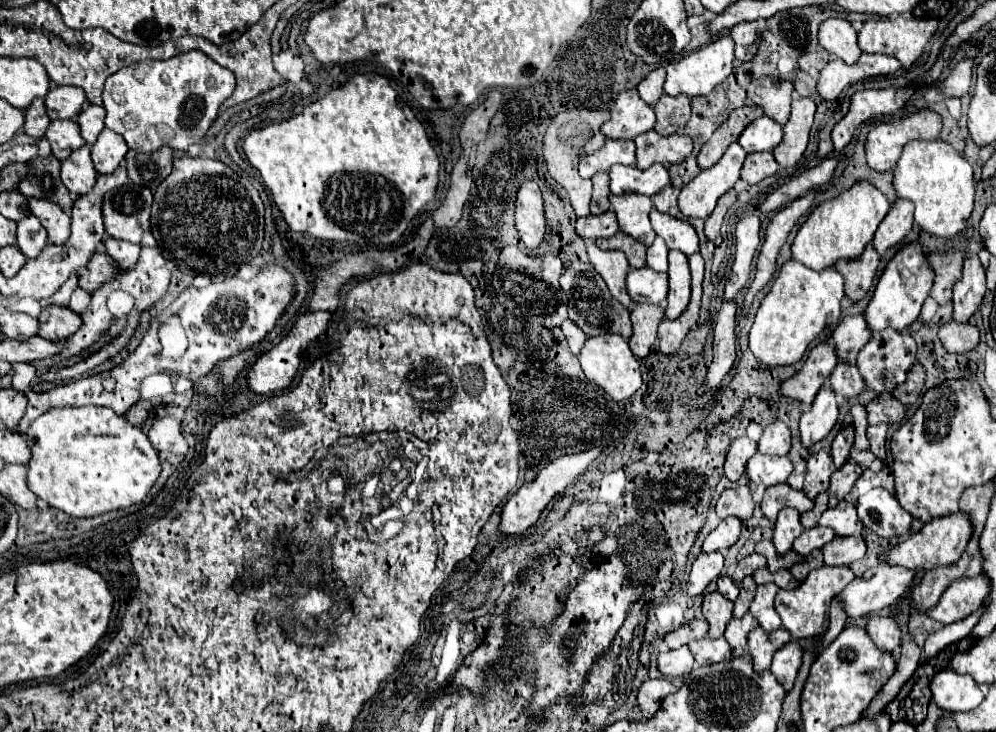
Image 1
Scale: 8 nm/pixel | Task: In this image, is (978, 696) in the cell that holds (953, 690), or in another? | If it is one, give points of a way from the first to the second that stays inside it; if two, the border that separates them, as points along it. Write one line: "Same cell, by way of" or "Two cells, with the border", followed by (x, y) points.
Same cell, by way of (965, 690)

